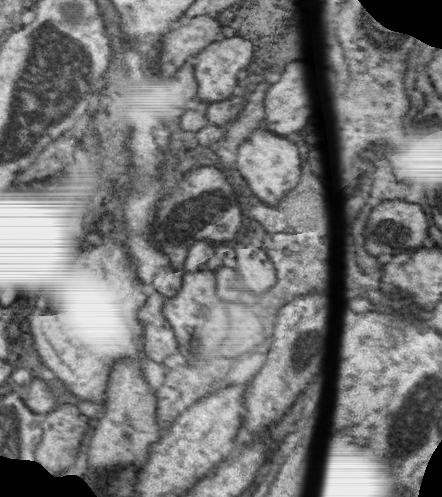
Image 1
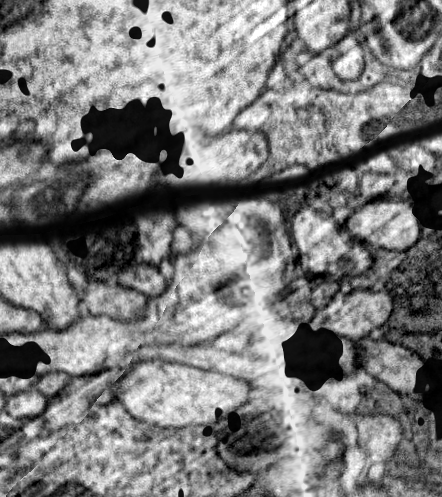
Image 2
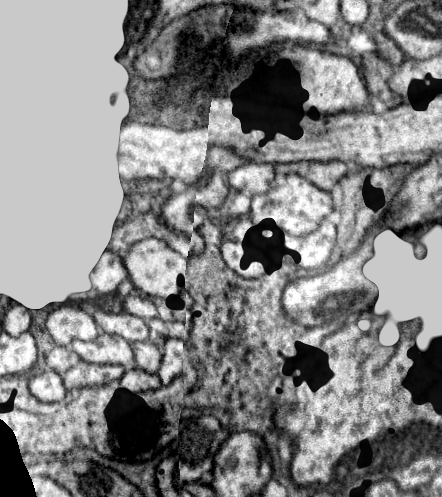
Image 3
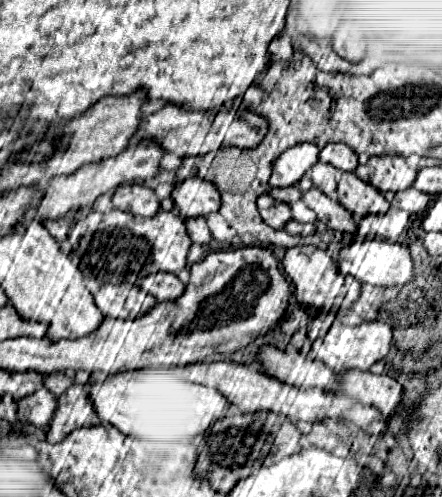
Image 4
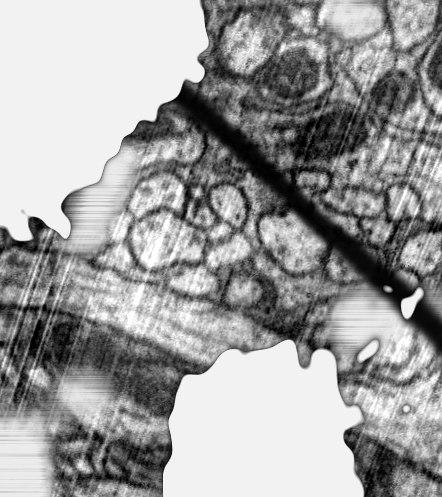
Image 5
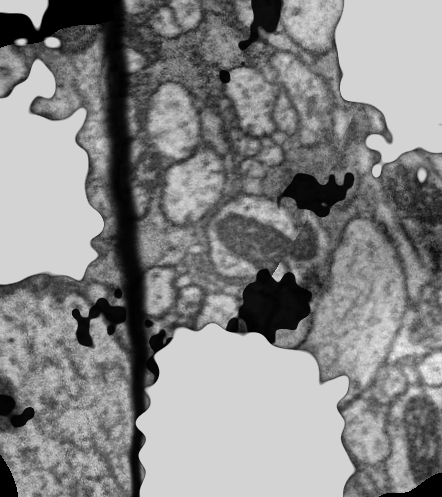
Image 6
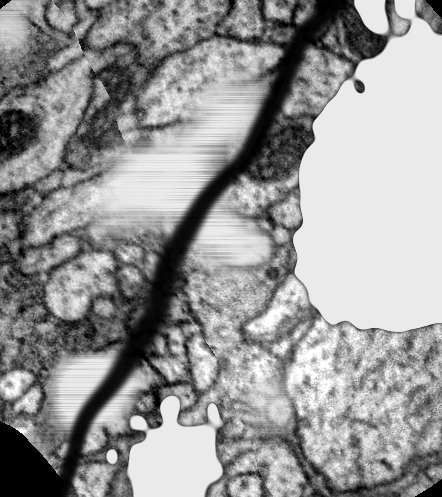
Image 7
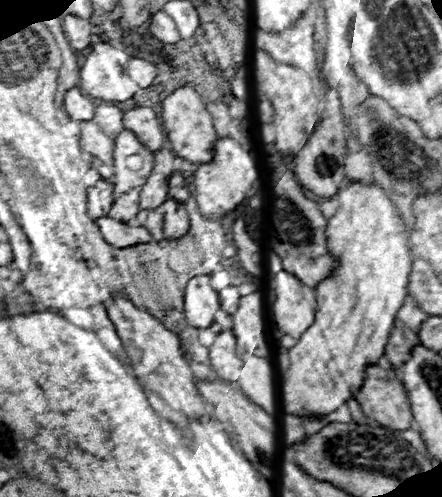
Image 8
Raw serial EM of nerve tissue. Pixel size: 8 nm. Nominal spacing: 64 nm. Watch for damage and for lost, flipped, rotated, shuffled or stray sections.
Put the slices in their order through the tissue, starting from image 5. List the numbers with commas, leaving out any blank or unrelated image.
5, 3, 1, 6, 8, 7, 4, 2

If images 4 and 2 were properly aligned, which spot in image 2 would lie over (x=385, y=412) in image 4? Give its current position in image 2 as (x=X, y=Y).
(x=389, y=378)

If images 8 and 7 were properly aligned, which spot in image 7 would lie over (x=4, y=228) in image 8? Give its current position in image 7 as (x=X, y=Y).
(x=230, y=479)

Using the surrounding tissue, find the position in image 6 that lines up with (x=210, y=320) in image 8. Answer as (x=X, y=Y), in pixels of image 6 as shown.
(x=161, y=314)

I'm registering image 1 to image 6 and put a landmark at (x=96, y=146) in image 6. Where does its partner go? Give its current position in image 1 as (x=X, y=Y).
(x=350, y=143)

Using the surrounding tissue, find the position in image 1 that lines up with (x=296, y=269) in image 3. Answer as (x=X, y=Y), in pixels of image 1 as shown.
(x=263, y=316)

